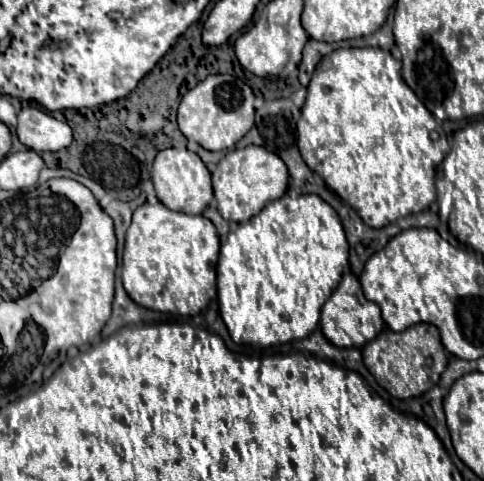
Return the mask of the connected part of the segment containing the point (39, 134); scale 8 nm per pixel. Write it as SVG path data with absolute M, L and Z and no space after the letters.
M25 107L17 115L17 137L25 147L41 153L69 147L73 141L73 131L67 123L47 115L45 111Z

